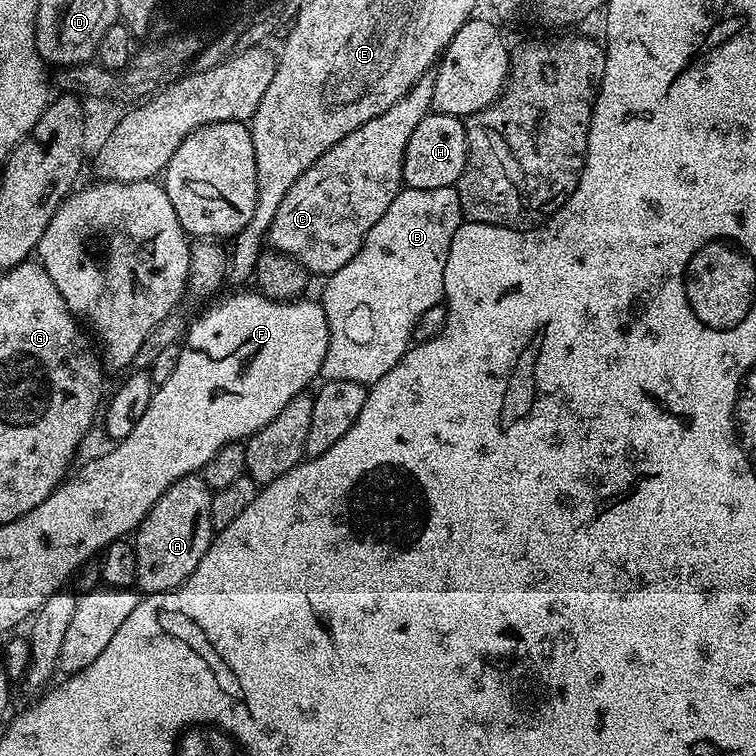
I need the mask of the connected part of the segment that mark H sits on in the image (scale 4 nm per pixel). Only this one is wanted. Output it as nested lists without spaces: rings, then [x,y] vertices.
[[[433,110],[426,118],[422,118],[422,122],[418,122],[414,134],[410,134],[410,142],[406,142],[406,154],[402,162],[404,184],[418,190],[451,188],[459,185],[467,164],[468,131],[464,128],[464,120]]]

